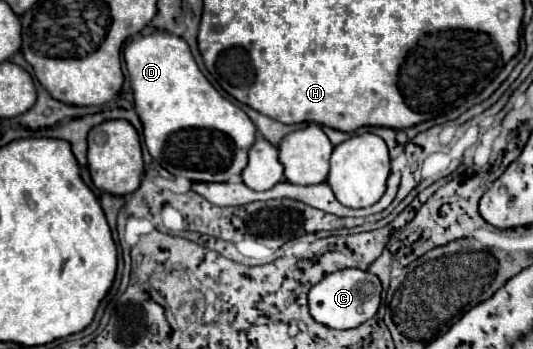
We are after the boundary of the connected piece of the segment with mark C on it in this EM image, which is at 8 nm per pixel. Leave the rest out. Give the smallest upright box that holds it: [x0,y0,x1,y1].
[307,268,381,330]

